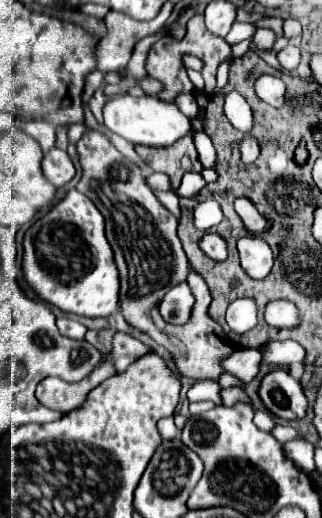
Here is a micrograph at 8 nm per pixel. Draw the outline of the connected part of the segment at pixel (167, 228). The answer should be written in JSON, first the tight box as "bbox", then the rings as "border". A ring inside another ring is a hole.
{"bbox":[77,128,233,380],"border":[[[87,128],[83,138],[77,142],[77,152],[83,168],[77,190],[85,194],[105,218],[105,234],[115,252],[115,264],[119,270],[121,314],[125,322],[165,346],[181,376],[193,380],[217,380],[219,374],[223,374],[219,360],[233,350],[233,344],[227,342],[225,334],[221,338],[221,326],[208,314],[211,294],[207,282],[193,268],[189,272],[185,250],[177,238],[177,218],[153,196],[141,170],[131,164],[103,132]],[[185,278],[195,296],[193,316],[184,325],[167,324],[159,316],[157,304],[167,290]]]}

